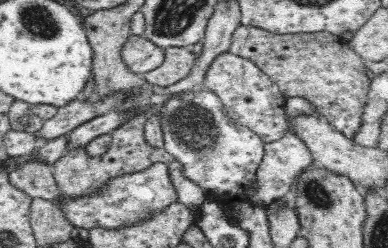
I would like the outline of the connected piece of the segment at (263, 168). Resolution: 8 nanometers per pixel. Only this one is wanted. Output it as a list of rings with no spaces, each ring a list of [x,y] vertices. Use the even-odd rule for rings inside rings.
[[[289,130],[283,138],[264,143],[264,149],[265,156],[257,169],[256,191],[251,200],[254,198],[268,206],[273,200],[281,199],[287,194],[297,174],[312,166],[312,159],[305,143]]]

